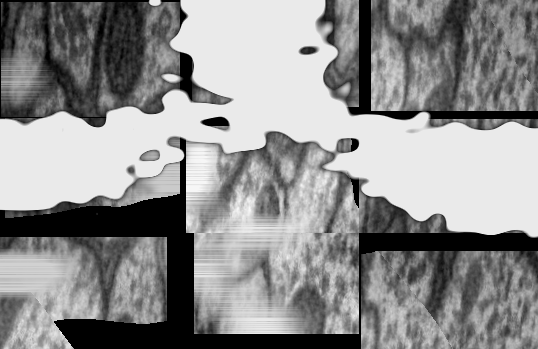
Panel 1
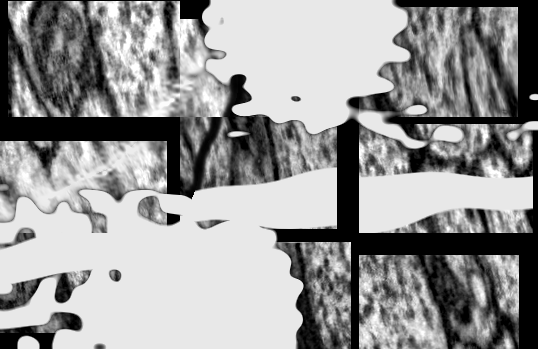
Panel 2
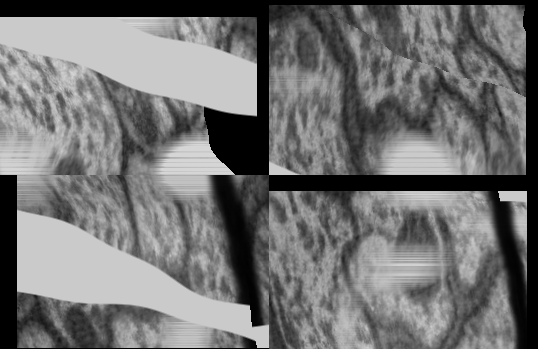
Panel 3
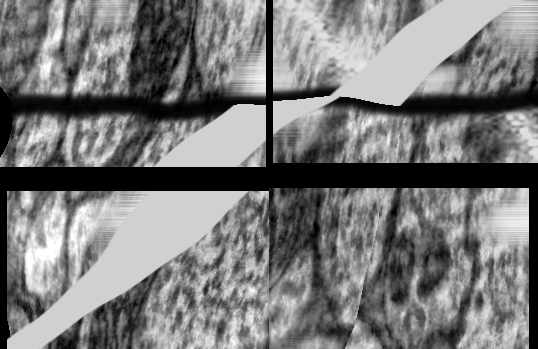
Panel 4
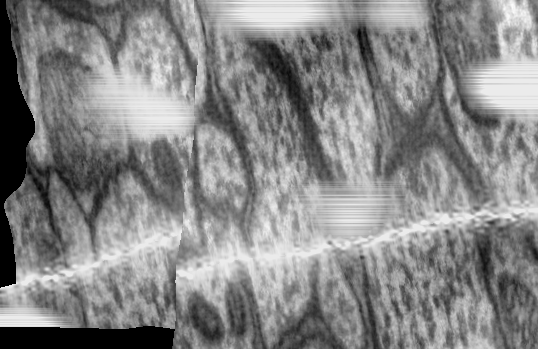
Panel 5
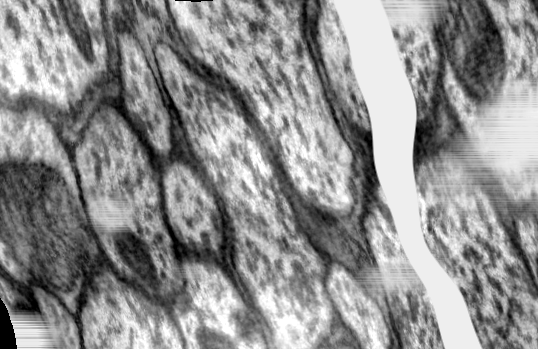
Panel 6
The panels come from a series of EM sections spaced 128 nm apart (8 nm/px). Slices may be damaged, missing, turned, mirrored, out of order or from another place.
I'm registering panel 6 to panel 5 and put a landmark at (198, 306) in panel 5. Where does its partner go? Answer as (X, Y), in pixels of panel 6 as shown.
(208, 322)

